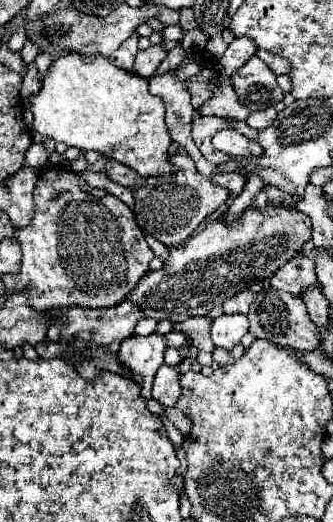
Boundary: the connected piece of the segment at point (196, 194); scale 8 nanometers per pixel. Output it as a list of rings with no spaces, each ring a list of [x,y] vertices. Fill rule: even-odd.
[[[175,154],[171,158],[171,164],[175,166],[173,174],[147,178],[141,188],[133,190],[133,212],[139,228],[145,234],[153,234],[165,246],[181,244],[183,240],[193,236],[199,224],[229,198],[229,192],[225,188],[211,184],[207,176],[195,170],[195,164],[187,154]]]

